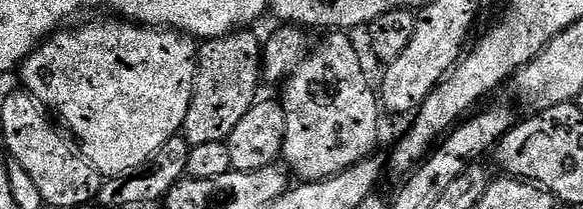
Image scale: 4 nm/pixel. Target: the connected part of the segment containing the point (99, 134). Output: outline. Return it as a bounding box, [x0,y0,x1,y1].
[22,20,198,176]

